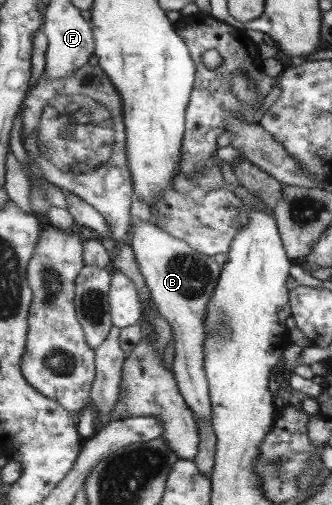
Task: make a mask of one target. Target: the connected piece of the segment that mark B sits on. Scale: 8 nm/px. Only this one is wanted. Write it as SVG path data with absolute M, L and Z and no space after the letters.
M136 220L132 223L132 248L135 251L136 261L139 262L140 273L144 275L144 282L150 297L156 308L156 311L163 316L170 324L173 331L174 340L176 341L176 355L172 366L180 395L183 397L184 403L192 410L193 414L200 416L200 420L211 422L212 405L209 396L209 385L204 371L204 352L202 347L203 330L205 320L205 308L212 297L212 293L216 290L221 267L214 261L214 257L206 256L200 252L196 252L194 248L190 248L186 242L178 240L168 234L168 231L158 227L154 223L144 220Z

